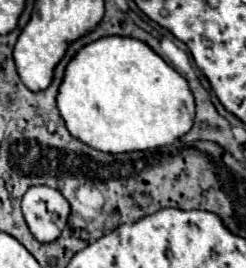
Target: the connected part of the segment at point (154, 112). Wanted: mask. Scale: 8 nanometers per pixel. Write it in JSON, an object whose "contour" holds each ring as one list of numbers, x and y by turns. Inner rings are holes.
{"contour":[[104,36,74,56,60,86,58,108,72,136,112,154,172,144,192,128,196,111,188,82,148,44,124,36]]}

